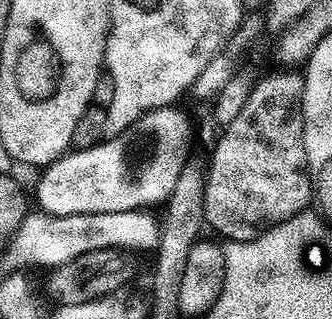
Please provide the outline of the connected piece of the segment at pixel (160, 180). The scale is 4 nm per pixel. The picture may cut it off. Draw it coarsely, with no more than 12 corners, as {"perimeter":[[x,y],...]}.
{"perimeter":[[175,106],[42,169],[51,216],[154,209],[188,160]]}

